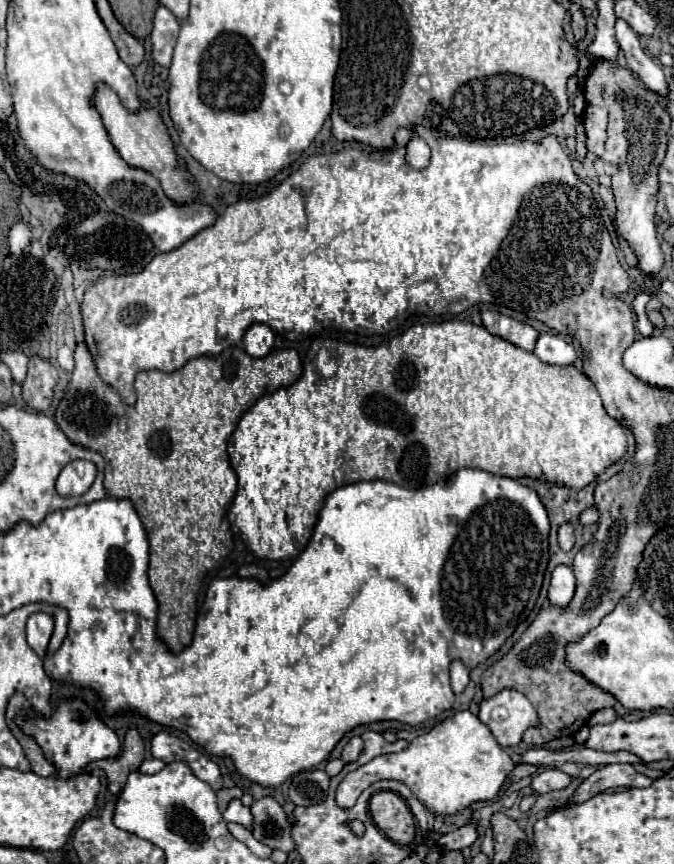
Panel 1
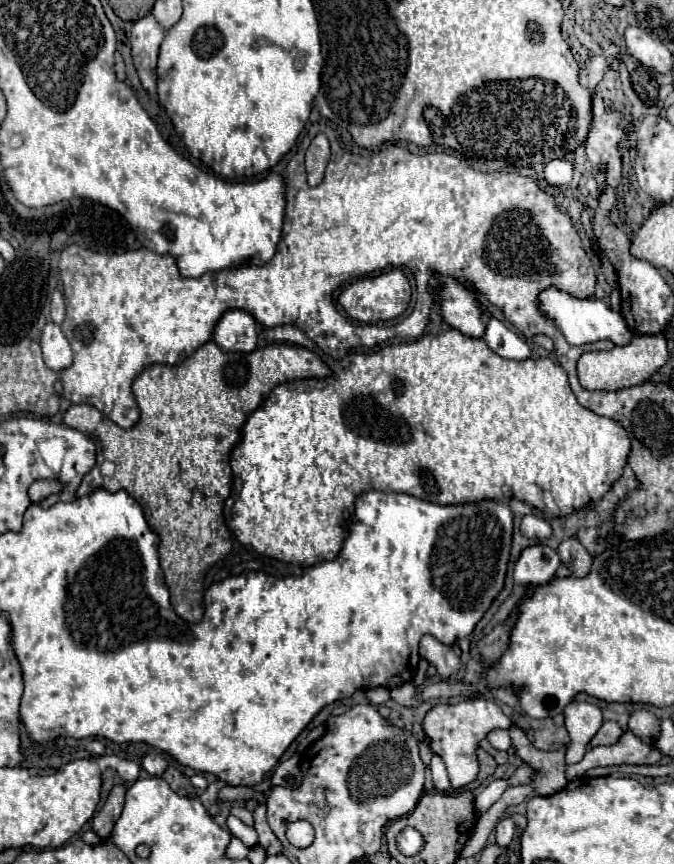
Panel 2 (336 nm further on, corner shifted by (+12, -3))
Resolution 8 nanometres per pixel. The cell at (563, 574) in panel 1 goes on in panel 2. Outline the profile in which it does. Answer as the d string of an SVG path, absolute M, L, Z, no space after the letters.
M534 545L522 551L514 567L514 581L520 587L540 587L556 577L556 569L562 565L558 553L546 545Z

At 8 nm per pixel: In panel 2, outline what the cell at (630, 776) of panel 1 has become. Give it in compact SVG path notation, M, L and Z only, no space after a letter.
M504 817L496 825L496 843L506 847L512 841L512 837L514 837L514 821L510 817Z

